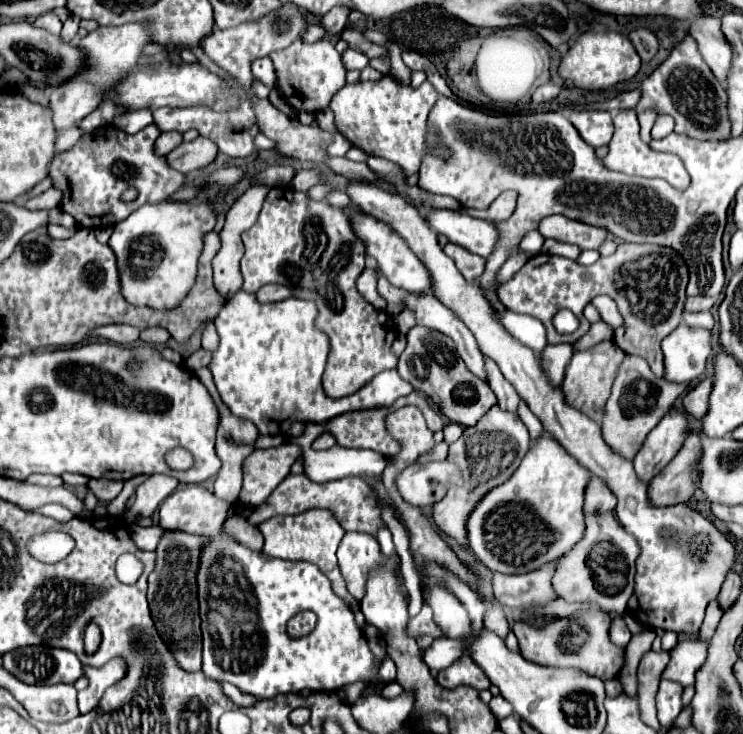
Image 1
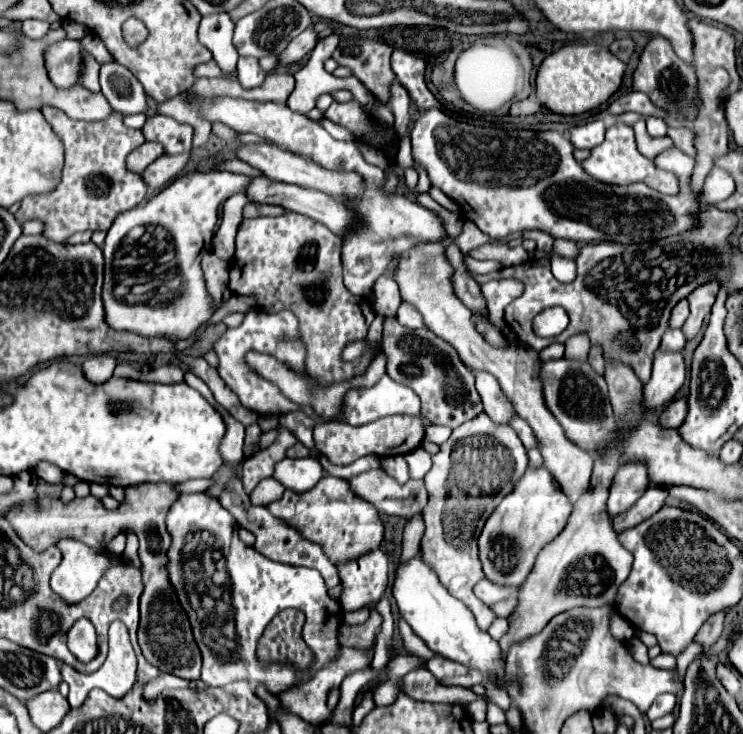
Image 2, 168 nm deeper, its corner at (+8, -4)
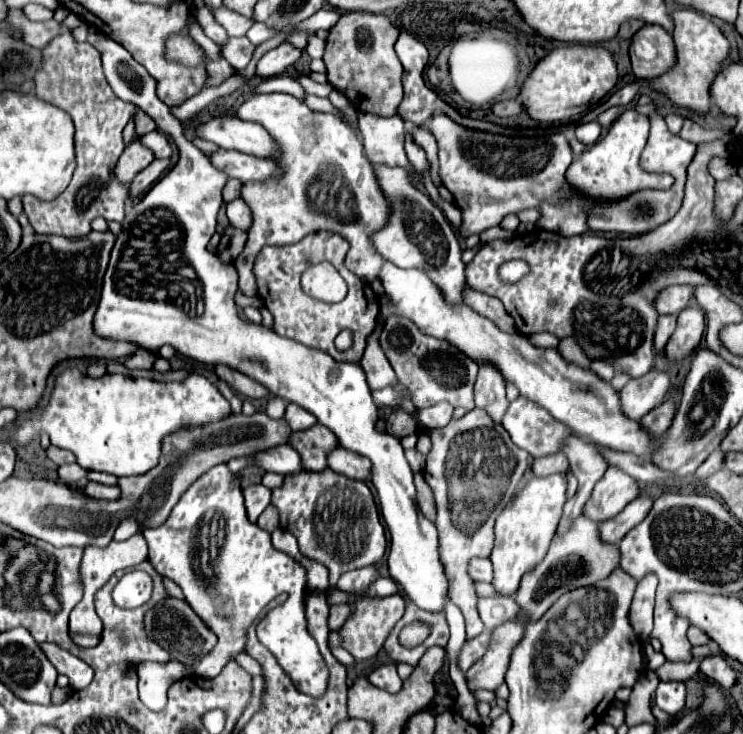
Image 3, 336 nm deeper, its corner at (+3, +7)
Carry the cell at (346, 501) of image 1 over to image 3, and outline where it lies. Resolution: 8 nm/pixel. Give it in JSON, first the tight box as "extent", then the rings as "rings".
{"extent":[271,468,387,590],"rings":[[[329,468],[321,472],[295,472],[293,476],[285,476],[283,486],[273,490],[271,504],[279,510],[281,518],[281,528],[291,532],[299,540],[299,548],[303,556],[325,564],[329,568],[329,588],[333,590],[339,576],[343,572],[349,572],[353,568],[363,568],[363,566],[373,566],[377,564],[387,548],[387,538],[385,538],[385,528],[379,520],[379,510],[373,500],[373,494],[365,482],[359,480],[349,480],[347,476],[341,476]]]}

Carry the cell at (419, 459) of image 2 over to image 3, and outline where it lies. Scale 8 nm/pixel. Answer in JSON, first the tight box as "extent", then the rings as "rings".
{"extent":[405,448,425,472],"rings":[[[417,448],[405,450],[405,456],[407,456],[407,462],[409,462],[409,466],[413,468],[413,472],[421,472],[423,466],[425,466],[425,456],[423,456],[423,454],[419,456],[415,450],[417,450]]]}

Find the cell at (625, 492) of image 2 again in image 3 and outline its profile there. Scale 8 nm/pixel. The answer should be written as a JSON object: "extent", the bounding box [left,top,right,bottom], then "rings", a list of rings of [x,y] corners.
{"extent":[581,468,637,522],"rings":[[[609,468],[593,488],[581,514],[593,522],[603,522],[617,516],[637,496],[637,482],[619,468]]]}

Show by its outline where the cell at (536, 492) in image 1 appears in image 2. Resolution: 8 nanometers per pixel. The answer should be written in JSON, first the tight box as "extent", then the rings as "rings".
{"extent":[478,467,572,585],"rings":[[[528,467],[526,473],[514,483],[514,489],[486,519],[478,537],[478,553],[484,575],[498,585],[522,585],[528,571],[532,571],[536,563],[536,555],[544,549],[544,545],[560,535],[570,513],[572,503],[568,503],[568,497],[564,497],[546,467]]]}

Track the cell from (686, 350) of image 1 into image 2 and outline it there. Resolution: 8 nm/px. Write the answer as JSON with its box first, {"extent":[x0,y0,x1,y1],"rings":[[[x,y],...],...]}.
{"extent":[644,349,686,409],"rings":[[[658,349],[654,355],[652,377],[644,385],[644,405],[662,409],[686,381],[686,361],[682,351]]]}

